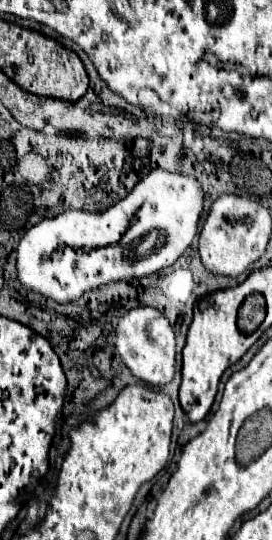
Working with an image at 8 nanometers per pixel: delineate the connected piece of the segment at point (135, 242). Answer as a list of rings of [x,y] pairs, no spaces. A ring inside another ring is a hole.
[[[159,167],[151,169],[145,177],[139,179],[139,183],[129,191],[125,199],[121,199],[103,213],[89,215],[85,211],[65,211],[53,219],[43,219],[35,227],[31,227],[23,235],[17,251],[19,279],[27,289],[43,293],[45,297],[51,297],[59,303],[67,303],[81,297],[85,291],[99,287],[101,283],[105,285],[119,279],[145,277],[165,267],[171,267],[197,235],[199,217],[203,211],[203,197],[205,193],[195,177],[179,171],[165,171]]]

